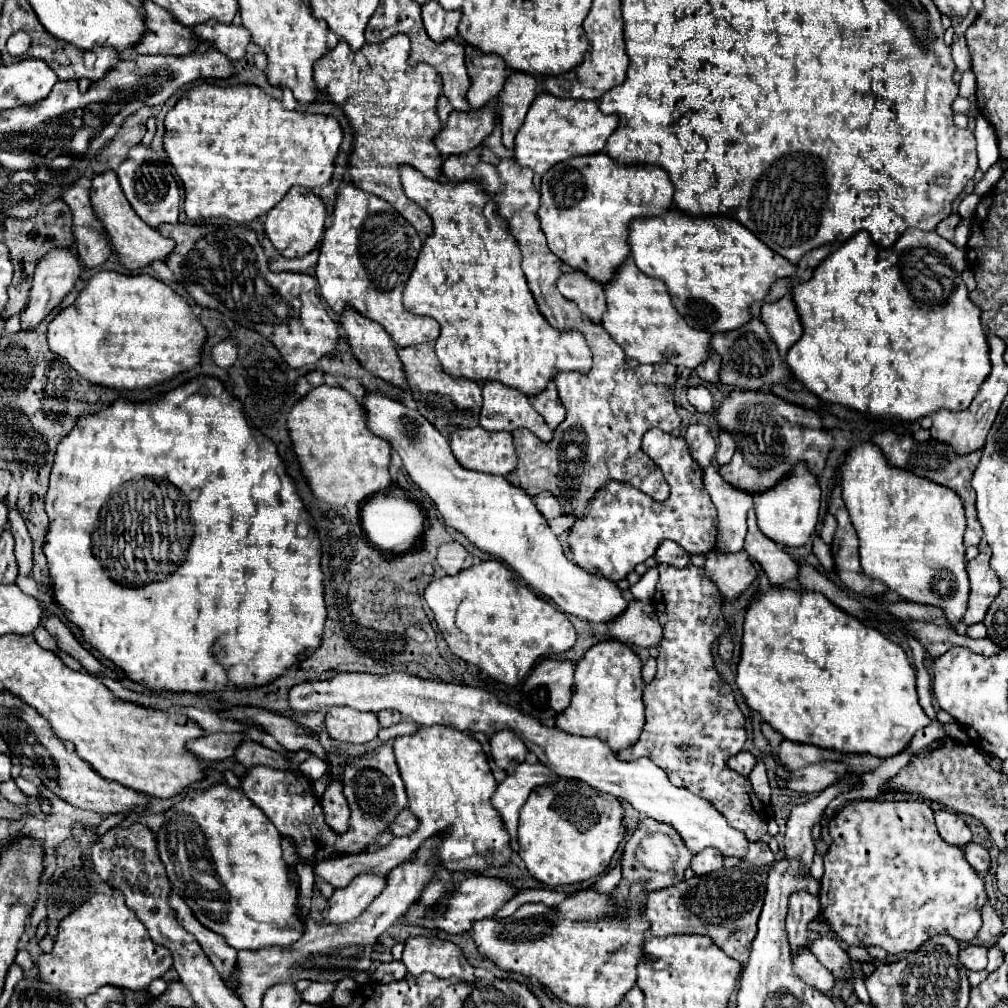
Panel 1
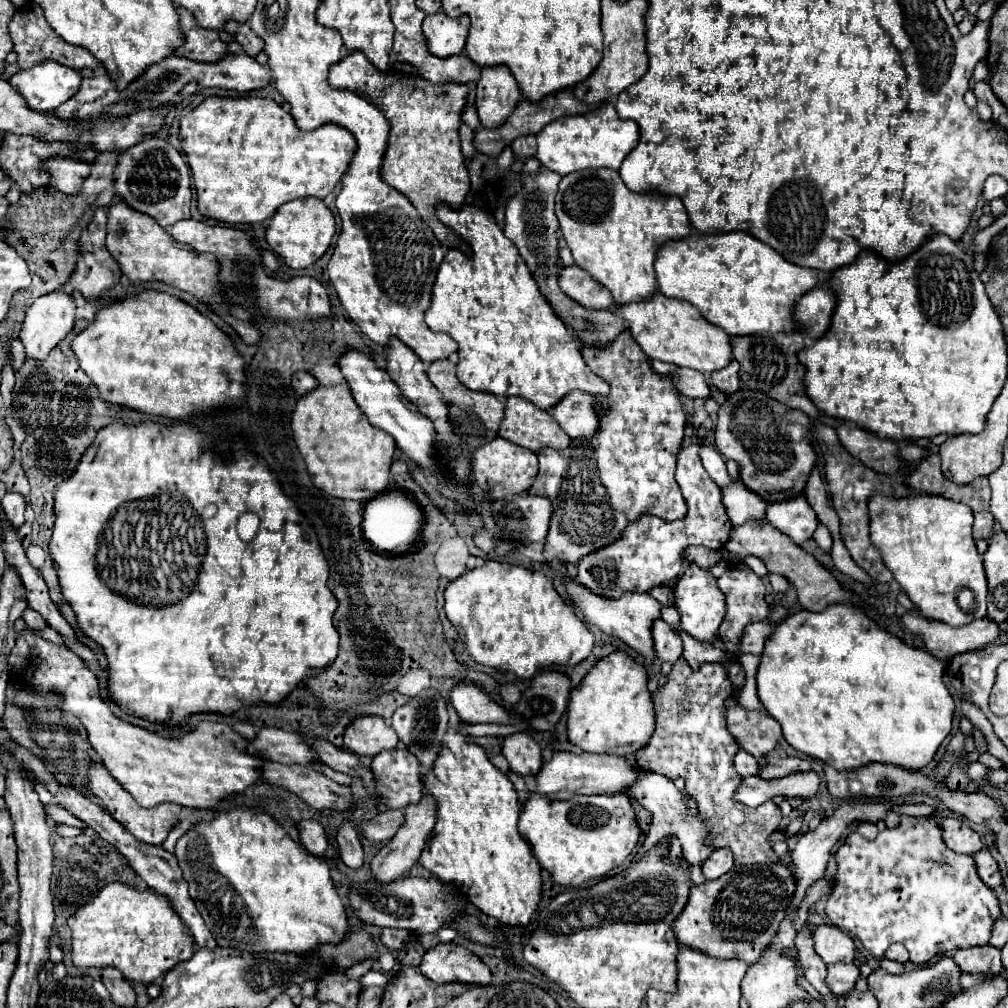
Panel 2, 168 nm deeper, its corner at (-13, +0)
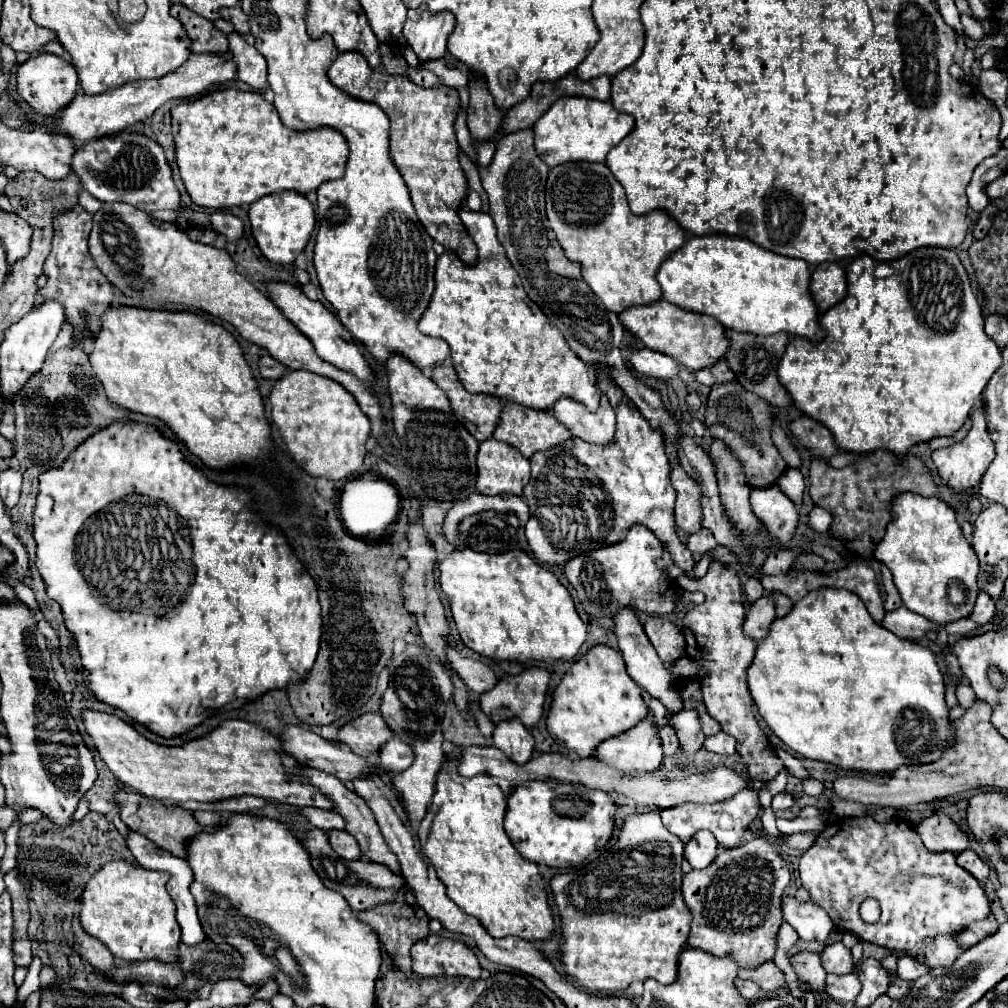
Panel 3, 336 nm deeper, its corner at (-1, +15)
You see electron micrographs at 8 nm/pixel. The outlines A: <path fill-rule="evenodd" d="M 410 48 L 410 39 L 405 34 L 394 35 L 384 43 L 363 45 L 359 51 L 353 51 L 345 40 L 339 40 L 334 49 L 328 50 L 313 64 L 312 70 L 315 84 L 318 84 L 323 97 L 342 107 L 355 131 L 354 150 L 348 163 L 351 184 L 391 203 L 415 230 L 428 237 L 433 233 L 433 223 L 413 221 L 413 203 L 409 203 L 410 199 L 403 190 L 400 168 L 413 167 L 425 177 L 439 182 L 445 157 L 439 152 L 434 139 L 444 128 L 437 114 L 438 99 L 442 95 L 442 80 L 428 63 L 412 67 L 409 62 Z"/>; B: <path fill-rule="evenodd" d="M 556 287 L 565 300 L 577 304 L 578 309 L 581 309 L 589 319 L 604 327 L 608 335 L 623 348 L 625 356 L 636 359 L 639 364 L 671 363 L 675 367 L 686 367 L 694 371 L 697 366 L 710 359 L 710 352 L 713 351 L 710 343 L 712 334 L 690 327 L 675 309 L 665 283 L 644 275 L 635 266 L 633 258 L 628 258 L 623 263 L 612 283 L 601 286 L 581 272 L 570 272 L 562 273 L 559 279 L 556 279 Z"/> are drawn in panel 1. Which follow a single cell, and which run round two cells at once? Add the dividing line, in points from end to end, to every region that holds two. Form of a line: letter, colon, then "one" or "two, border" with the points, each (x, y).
A: one
B: two, border (602, 286), (605, 308), (600, 324)

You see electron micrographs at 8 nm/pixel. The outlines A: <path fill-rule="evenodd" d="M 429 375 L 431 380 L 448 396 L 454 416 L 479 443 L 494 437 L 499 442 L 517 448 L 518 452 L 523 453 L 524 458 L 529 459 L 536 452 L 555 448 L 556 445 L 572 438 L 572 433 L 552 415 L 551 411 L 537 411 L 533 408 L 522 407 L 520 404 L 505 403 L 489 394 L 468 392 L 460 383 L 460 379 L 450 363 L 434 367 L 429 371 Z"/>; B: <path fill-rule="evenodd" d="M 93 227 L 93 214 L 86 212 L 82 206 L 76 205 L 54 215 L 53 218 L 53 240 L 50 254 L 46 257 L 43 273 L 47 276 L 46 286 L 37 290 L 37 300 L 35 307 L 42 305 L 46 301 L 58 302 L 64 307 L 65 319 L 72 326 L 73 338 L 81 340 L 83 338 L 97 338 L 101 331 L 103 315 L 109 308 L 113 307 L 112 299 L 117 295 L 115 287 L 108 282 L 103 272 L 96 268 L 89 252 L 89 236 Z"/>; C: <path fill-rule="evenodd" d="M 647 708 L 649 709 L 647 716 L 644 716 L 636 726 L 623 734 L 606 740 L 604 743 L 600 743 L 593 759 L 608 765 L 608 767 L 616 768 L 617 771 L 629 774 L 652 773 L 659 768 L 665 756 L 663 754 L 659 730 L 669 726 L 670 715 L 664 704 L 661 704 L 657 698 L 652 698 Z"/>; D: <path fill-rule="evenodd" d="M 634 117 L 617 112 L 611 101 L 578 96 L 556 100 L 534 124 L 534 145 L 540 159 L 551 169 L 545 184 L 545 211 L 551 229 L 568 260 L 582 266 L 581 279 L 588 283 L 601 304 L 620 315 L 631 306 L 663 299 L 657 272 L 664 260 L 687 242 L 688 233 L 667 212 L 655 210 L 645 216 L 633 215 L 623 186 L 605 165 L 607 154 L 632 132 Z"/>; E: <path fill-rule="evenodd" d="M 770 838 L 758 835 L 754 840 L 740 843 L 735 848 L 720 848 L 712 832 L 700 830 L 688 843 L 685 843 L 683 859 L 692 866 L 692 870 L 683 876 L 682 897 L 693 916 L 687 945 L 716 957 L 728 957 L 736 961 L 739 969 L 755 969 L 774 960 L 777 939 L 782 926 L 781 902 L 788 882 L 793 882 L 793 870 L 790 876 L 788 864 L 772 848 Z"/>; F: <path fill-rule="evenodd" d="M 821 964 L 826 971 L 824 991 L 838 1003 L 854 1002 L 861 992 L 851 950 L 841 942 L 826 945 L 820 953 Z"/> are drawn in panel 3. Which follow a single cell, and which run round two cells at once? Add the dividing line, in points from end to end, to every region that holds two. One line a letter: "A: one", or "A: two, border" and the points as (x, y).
A: two, border (504, 402), (499, 413), (499, 421), (493, 431), (493, 436)
B: one
C: one
D: two, border (604, 163), (567, 161), (550, 168)
E: two, border (720, 848), (710, 863), (704, 867), (692, 869)
F: two, border (855, 972), (843, 974), (827, 973)

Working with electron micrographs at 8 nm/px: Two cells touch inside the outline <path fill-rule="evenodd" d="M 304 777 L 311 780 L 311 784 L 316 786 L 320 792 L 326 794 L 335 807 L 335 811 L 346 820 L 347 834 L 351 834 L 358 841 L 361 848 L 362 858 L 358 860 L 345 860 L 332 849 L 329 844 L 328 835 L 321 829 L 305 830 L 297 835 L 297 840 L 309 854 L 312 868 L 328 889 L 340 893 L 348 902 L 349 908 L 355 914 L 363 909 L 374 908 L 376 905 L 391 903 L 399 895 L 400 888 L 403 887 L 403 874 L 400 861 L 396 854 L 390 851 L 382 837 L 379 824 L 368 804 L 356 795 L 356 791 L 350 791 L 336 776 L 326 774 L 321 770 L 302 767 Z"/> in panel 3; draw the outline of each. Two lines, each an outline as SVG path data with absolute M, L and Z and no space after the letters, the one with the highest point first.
M308 766L302 767L304 777L307 777L307 780L311 780L311 784L316 786L320 792L326 794L335 807L335 811L344 817L346 820L346 829L347 834L351 834L358 841L358 844L361 848L362 858L368 860L368 862L374 862L375 864L383 864L387 866L393 873L403 877L402 869L400 866L400 861L396 854L390 851L390 847L386 844L384 837L382 837L379 824L376 823L376 819L372 810L368 804L361 798L356 795L356 791L350 791L348 788L340 781L336 776L326 774L321 770L316 770L315 768L310 768Z
M321 829L305 830L297 835L297 840L309 854L312 868L328 889L340 893L348 902L349 908L355 914L363 909L374 908L376 905L391 903L399 895L400 888L403 887L403 879L393 873L391 869L383 864L368 862L366 859L345 860L332 849L329 844L328 835Z

